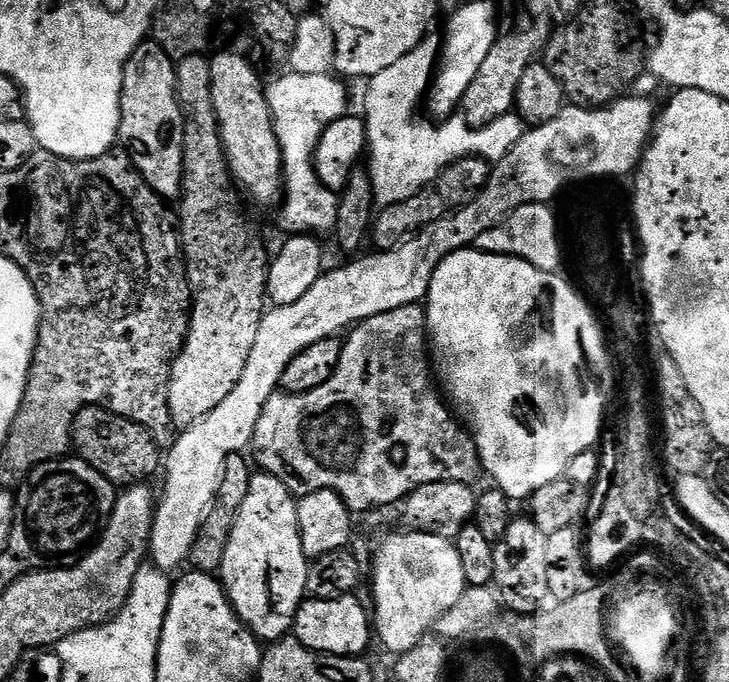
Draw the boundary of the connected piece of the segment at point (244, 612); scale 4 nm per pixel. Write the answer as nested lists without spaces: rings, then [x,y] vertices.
[[[257,471],[252,477],[250,490],[242,506],[236,511],[236,521],[232,524],[232,533],[218,573],[224,585],[224,592],[228,595],[228,601],[236,611],[236,617],[261,642],[282,640],[292,632],[292,624],[296,621],[296,611],[300,609],[300,604],[306,598],[308,591],[310,560],[302,550],[302,538],[298,530],[297,503],[297,497],[293,496],[290,490],[286,490],[286,486],[278,482],[278,478]]]

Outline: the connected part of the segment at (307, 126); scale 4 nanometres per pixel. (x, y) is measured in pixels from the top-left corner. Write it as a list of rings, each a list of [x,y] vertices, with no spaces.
[[[289,71],[287,75],[278,77],[266,88],[268,109],[284,163],[282,203],[279,205],[280,224],[288,234],[332,234],[335,233],[338,222],[340,197],[318,178],[316,147],[324,128],[333,124],[339,116],[345,115],[348,92],[332,74],[323,76]]]

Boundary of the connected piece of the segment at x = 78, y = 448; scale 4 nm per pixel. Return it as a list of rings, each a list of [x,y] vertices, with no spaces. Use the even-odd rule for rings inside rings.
[[[93,404],[83,408],[72,420],[72,448],[77,457],[115,486],[139,485],[162,468],[162,450],[141,424]]]

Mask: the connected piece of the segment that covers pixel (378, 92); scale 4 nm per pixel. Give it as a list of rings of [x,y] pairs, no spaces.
[[[428,34],[402,58],[398,58],[394,66],[386,66],[382,74],[367,81],[368,93],[364,96],[362,119],[366,164],[368,160],[372,198],[377,209],[406,202],[418,194],[418,190],[437,180],[441,172],[456,160],[476,156],[479,160],[498,162],[521,140],[526,131],[524,121],[516,114],[499,116],[481,128],[471,128],[462,118],[448,118],[443,122],[419,120],[416,117],[416,103],[425,99],[437,58],[437,37],[435,40]]]

